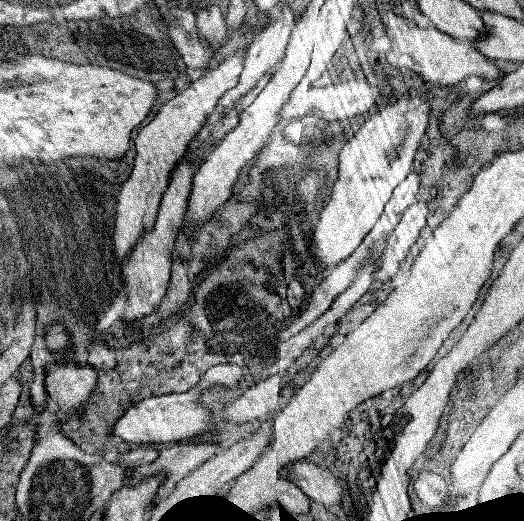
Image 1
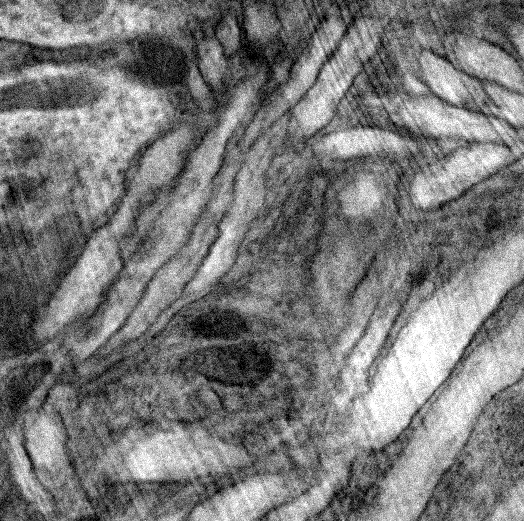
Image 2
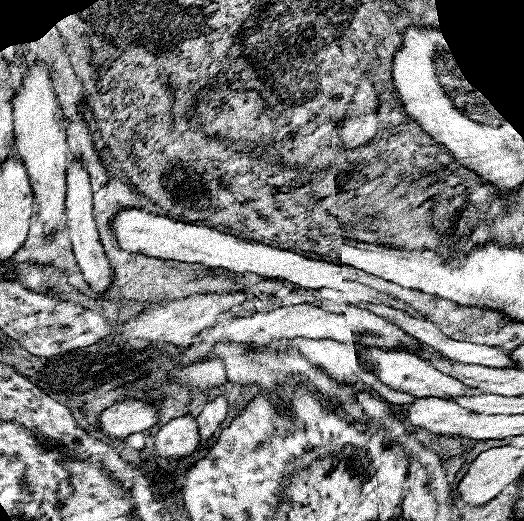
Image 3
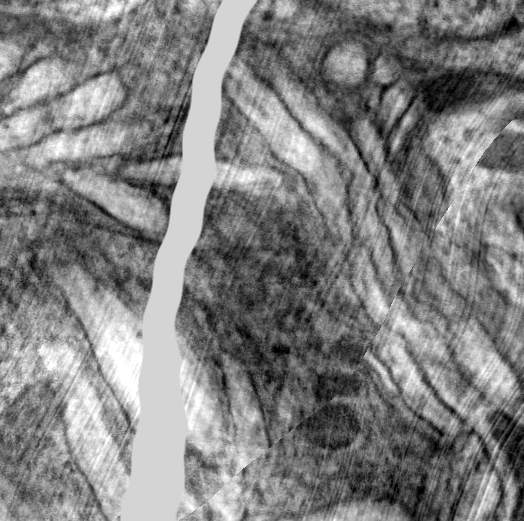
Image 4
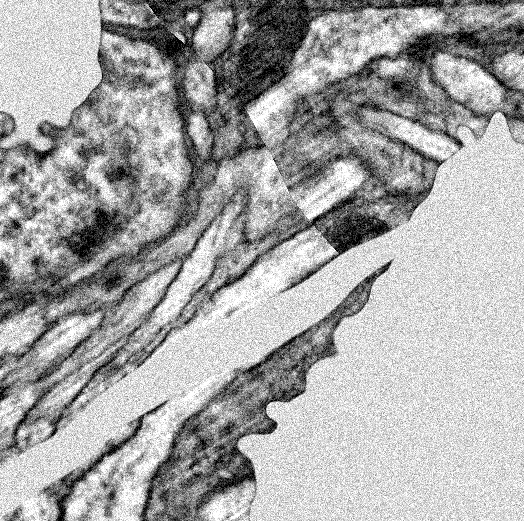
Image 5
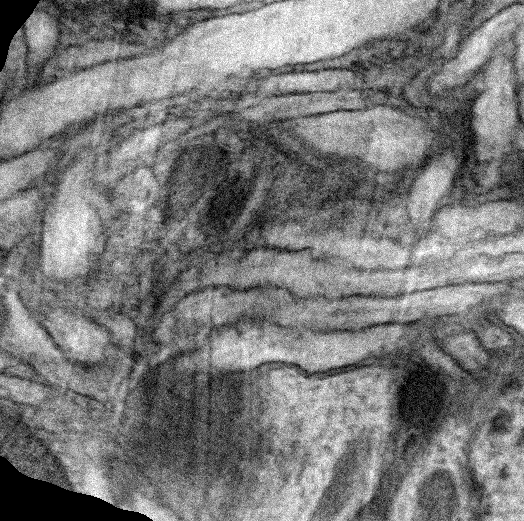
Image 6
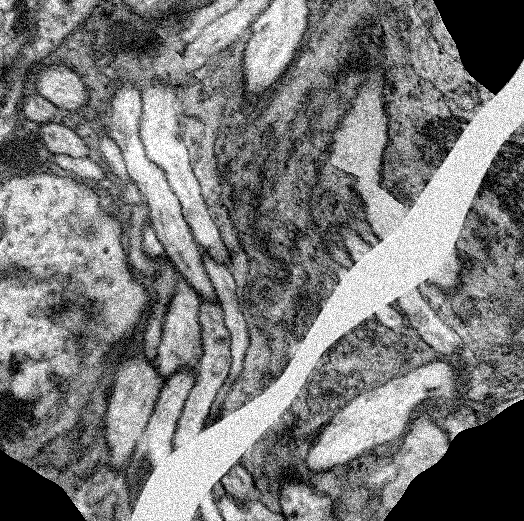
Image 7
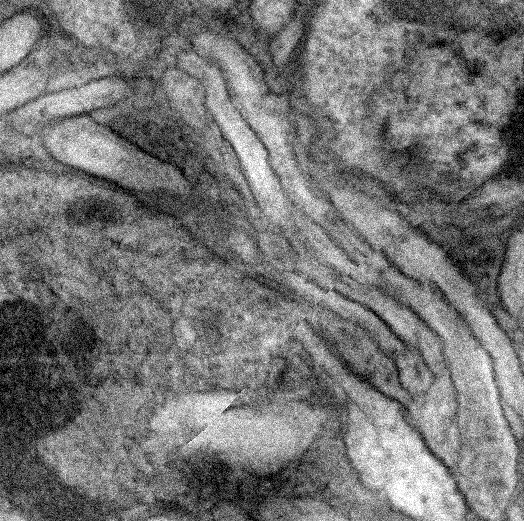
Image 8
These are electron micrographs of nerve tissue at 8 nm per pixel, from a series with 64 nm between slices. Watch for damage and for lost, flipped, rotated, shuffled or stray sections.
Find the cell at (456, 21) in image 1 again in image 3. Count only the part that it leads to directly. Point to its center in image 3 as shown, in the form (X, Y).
(10, 210)

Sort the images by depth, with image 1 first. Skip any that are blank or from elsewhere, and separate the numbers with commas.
1, 6, 2, 4, 7, 8, 3, 5

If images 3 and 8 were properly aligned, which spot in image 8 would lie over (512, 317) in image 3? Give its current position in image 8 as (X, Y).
(372, 385)

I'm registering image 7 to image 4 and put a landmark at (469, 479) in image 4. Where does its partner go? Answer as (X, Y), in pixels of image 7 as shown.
(236, 491)

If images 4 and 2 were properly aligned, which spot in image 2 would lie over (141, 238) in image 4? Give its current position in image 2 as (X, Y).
(426, 222)

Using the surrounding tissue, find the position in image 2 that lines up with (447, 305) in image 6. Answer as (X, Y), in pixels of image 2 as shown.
(238, 87)

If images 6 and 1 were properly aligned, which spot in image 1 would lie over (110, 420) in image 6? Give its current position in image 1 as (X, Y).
(22, 346)

